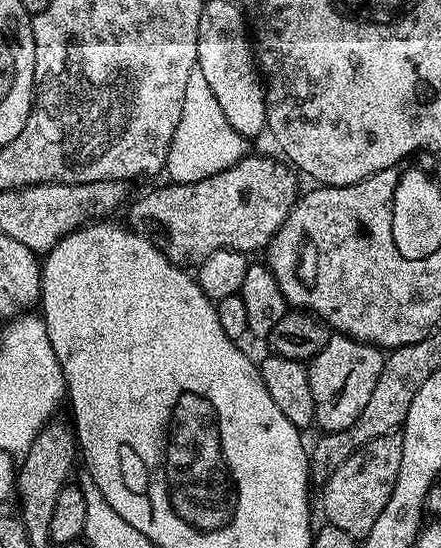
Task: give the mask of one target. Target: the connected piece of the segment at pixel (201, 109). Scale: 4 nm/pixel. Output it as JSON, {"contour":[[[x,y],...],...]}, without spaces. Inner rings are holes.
{"contour":[[[195,69],[188,77],[188,85],[184,89],[184,109],[180,109],[180,125],[176,125],[176,133],[172,137],[172,145],[168,149],[165,174],[171,183],[195,183],[204,181],[204,177],[212,177],[221,171],[227,171],[248,154],[247,136],[236,133],[224,117],[215,94],[208,85],[204,73]]]}

